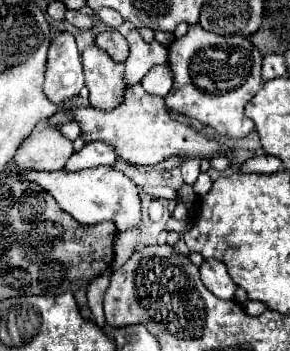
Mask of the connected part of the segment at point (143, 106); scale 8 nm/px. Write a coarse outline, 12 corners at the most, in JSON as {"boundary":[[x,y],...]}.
{"boundary":[[129,86],[113,110],[73,106],[49,126],[81,126],[133,164],[211,160],[229,146],[173,120],[161,96]]}

